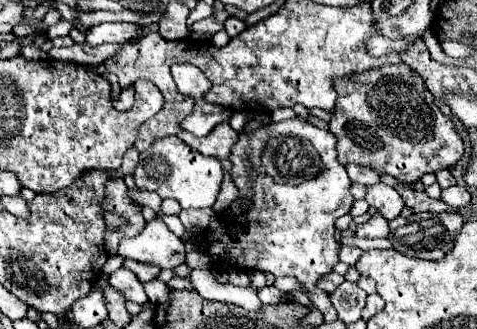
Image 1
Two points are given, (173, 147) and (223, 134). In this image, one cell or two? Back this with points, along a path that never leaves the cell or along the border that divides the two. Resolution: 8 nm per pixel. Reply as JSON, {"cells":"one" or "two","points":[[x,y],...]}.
{"cells":"two","points":[[177,135],[185,144],[194,148],[197,152],[201,152],[205,156],[216,156],[222,161]]}

